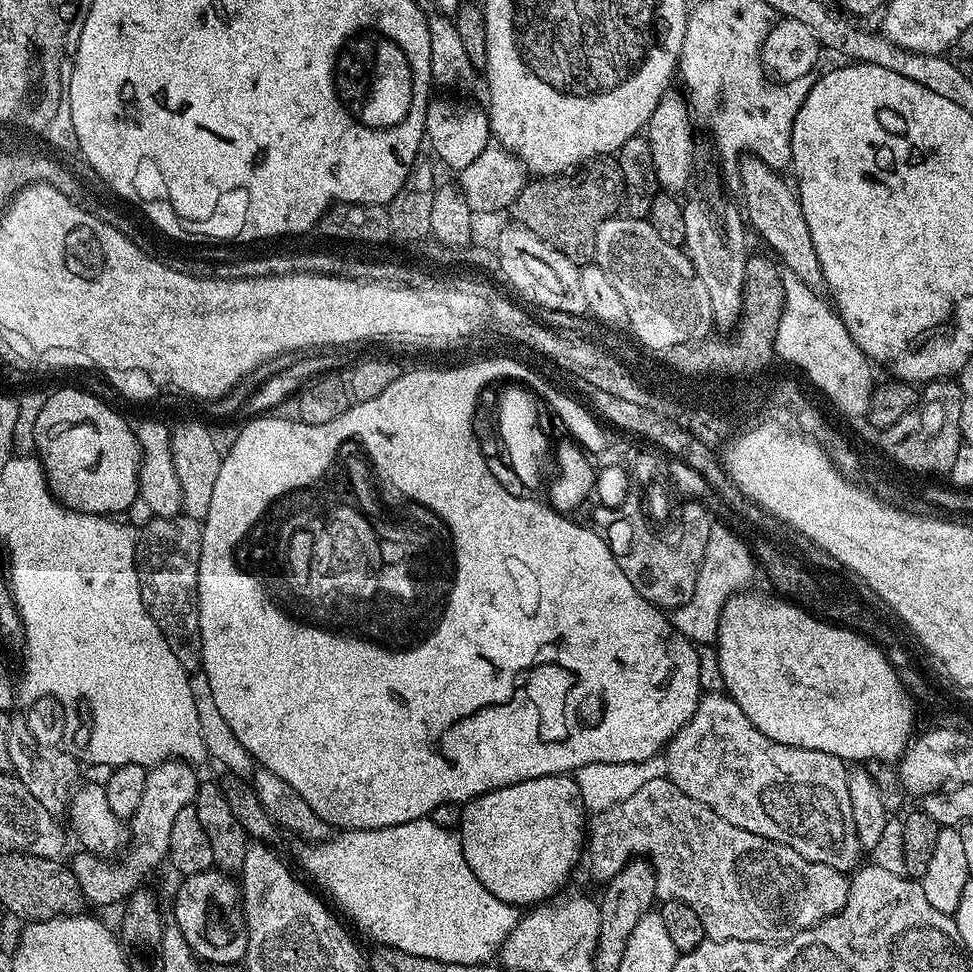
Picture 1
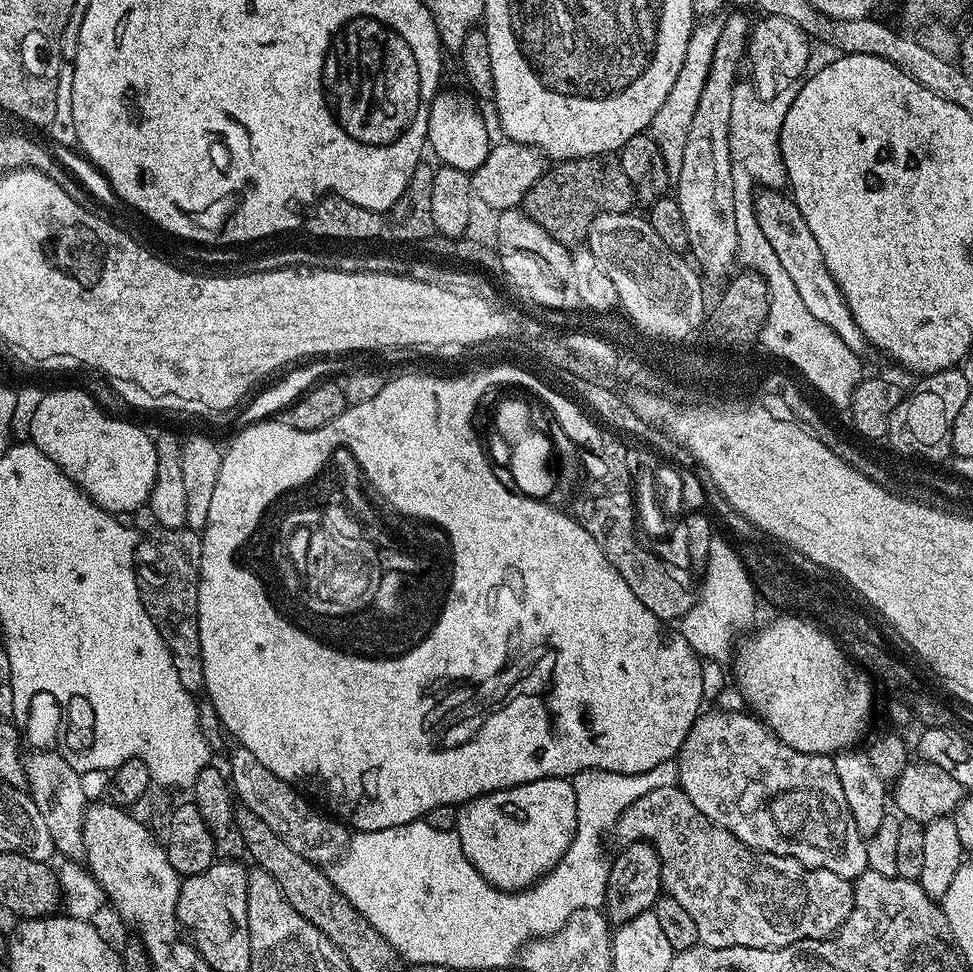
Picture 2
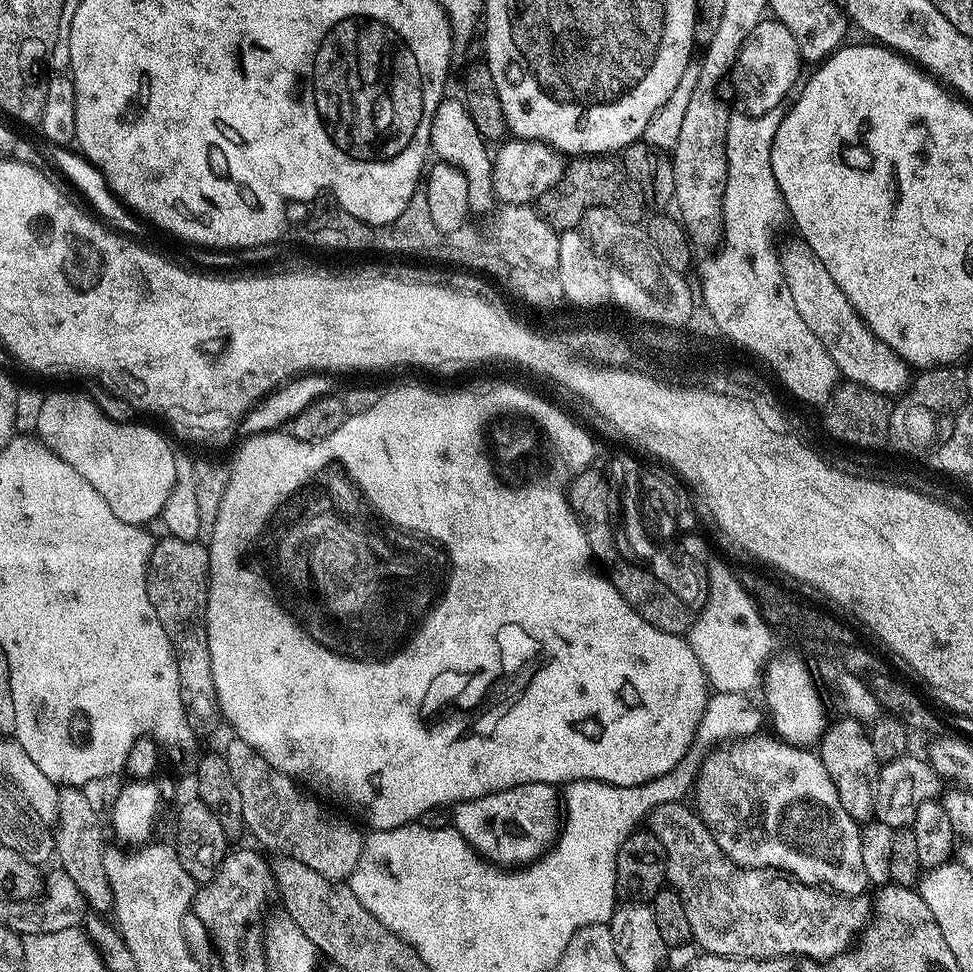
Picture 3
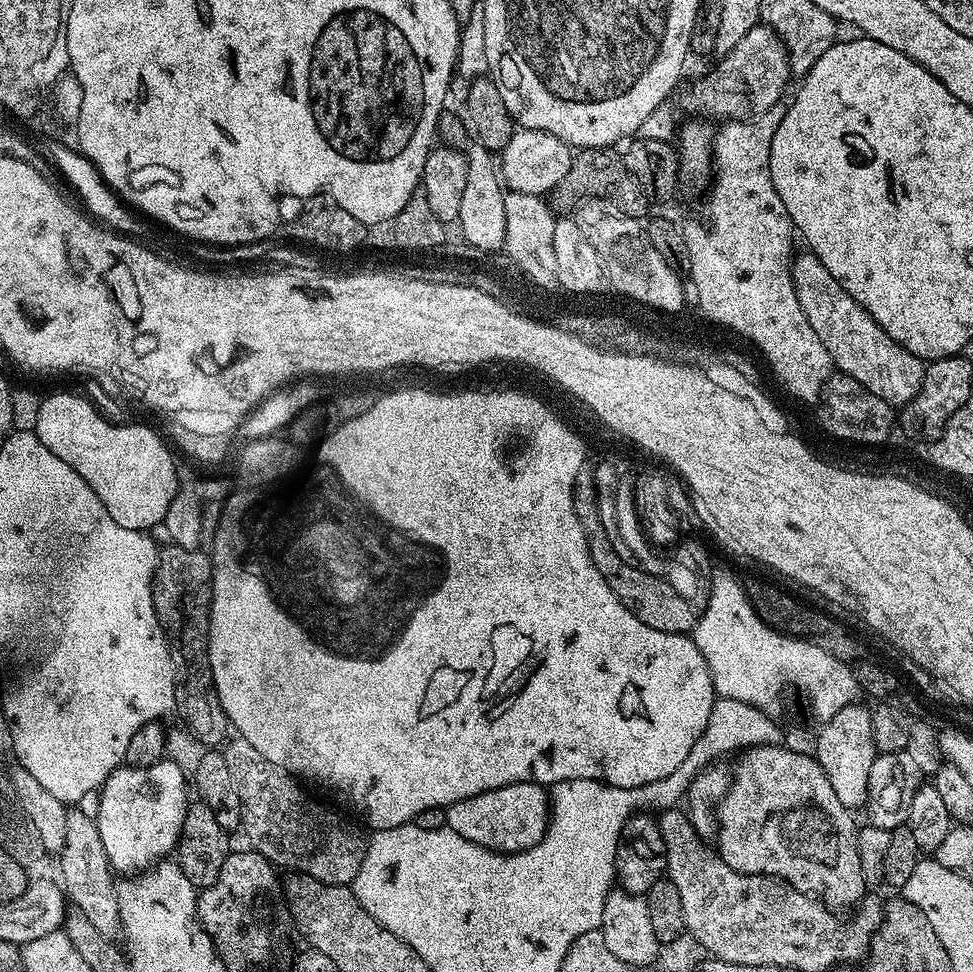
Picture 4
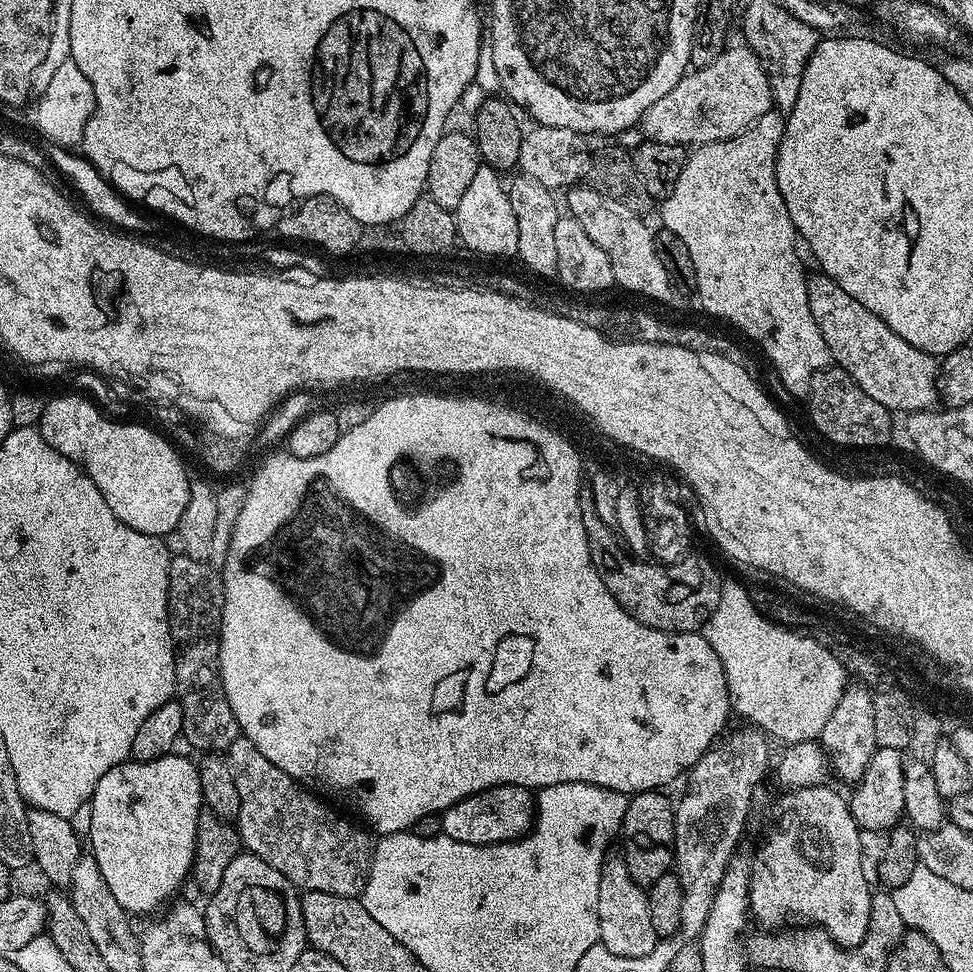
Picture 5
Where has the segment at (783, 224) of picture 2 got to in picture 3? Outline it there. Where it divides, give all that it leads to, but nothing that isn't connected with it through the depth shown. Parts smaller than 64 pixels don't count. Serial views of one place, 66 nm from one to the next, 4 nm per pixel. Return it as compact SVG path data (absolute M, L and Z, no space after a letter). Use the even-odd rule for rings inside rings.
M801 238L786 241L778 255L780 269L786 278L786 286L790 286L790 298L794 298L798 314L802 314L806 324L827 345L843 379L879 391L889 398L903 393L910 384L910 365L865 326L850 298L846 298L838 282L830 278L830 270L822 266L822 258L818 258L818 254L814 254L814 250Z

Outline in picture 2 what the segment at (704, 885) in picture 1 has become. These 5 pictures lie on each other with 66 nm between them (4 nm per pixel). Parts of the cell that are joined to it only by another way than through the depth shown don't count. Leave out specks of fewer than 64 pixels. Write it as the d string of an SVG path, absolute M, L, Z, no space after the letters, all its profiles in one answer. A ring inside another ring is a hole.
M679 786L650 790L650 794L638 798L638 802L631 804L618 817L614 825L614 832L621 836L624 844L632 844L635 840L645 840L648 844L656 847L656 853L660 859L660 883L663 891L667 895L673 896L690 913L690 918L694 918L694 926L698 926L699 943L711 948L750 946L751 948L773 949L785 948L799 940L827 940L829 936L836 935L836 931L844 925L846 918L852 913L853 881L842 878L838 874L830 874L830 870L807 868L805 864L789 856L779 856L773 852L756 852L753 848L747 848L745 844L738 842L738 838L734 838L734 834L730 834L726 829L714 824L710 818L706 818L706 814L702 814L702 810L698 810L698 806L694 806L694 802L690 802L690 798L686 798L686 794Z

